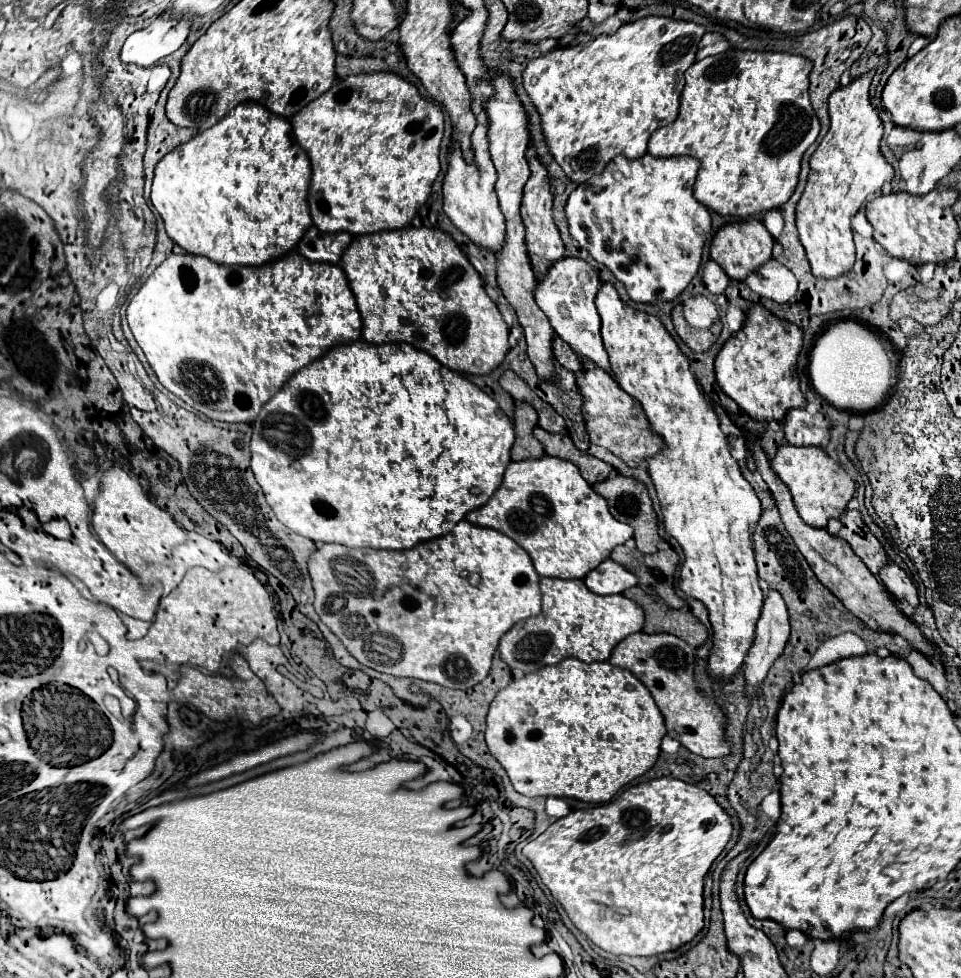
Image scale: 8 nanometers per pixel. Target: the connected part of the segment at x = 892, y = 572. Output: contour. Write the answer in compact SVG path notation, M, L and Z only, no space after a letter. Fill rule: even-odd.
M897 564L883 566L881 572L879 572L879 578L895 598L909 602L913 608L919 606L917 586L911 582L911 578Z

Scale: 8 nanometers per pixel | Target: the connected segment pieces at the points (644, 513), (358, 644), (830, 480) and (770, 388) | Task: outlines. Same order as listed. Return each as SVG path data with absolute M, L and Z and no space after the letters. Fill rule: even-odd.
M611 474L607 480L603 480L599 484L593 484L593 490L607 500L609 512L617 520L621 520L621 522L625 522L633 528L633 540L637 544L637 550L643 552L643 554L653 554L657 550L657 542L661 538L657 534L657 516L655 516L655 510L653 510L653 504L651 504L651 498L647 494L645 484L641 484L635 478L625 478L621 474Z
M467 520L455 524L455 528L445 536L399 552L375 548L357 550L339 544L323 544L309 558L309 574L315 590L315 612L319 614L321 622L327 624L335 636L339 636L349 654L355 656L361 664L377 672L419 678L461 690L479 684L487 676L499 638L515 622L541 612L539 574L535 572L529 554L509 536L471 524ZM349 556L359 556L359 560L371 568L371 576L377 570L395 570L395 582L389 584L379 598L355 596L347 592L345 584L335 574L333 562ZM473 572L481 574L479 586L469 584L467 576Z
M783 444L779 446L777 454L769 460L771 460L771 468L775 470L775 474L791 490L797 512L807 524L815 528L825 528L829 518L839 518L845 512L845 506L855 492L855 482L847 476L847 472L843 470L839 462L827 456L823 448Z
M751 304L745 312L743 328L723 344L715 358L717 386L753 420L783 420L789 408L805 408L805 398L799 390L797 376L797 358L801 346L801 328L773 316L761 304Z

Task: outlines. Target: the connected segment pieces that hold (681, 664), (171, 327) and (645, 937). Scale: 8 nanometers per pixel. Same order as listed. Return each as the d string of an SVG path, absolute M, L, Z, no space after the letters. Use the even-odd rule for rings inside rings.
M635 632L613 648L609 664L633 672L635 678L639 678L647 686L665 718L667 736L679 740L687 750L703 758L717 758L729 754L729 746L723 740L725 714L717 708L713 700L707 700L699 694L693 680L695 650L687 642L673 634Z
M297 250L285 254L283 258L267 262L263 266L223 266L223 264L215 264L207 256L195 256L195 254L187 254L187 252L173 254L153 272L153 276L149 280L145 280L145 284L137 290L137 294L131 296L131 302L127 308L127 320L129 320L131 332L137 340L137 344L141 346L149 366L157 374L159 382L169 392L173 392L177 398L181 398L187 406L199 410L207 418L225 420L225 422L253 422L257 418L261 406L283 386L283 382L293 372L297 372L305 364L313 362L315 358L323 356L331 346L349 344L349 342L355 342L361 338L361 316L359 316L355 296L349 290L349 282L347 282L345 272L341 270L341 266L315 264L315 262L307 260L305 256L301 256Z
M657 778L657 780L649 780L649 782L629 786L621 796L617 796L615 800L611 800L607 804L593 806L593 808L587 808L587 810L571 810L567 816L555 820L541 836L531 840L523 848L523 854L533 862L537 874L541 876L543 884L549 888L551 896L565 908L565 912L569 914L573 924L593 944L597 944L601 950L617 954L617 956L621 956L621 954L655 956L655 954L661 954L661 952L677 950L679 946L691 942L697 936L697 932L703 928L703 884L705 884L705 876L707 876L713 860L727 846L727 842L731 838L731 830L733 830L733 826L731 826L727 812L717 804L717 800L709 792L705 792L697 786L691 786L683 780L677 780L677 778Z

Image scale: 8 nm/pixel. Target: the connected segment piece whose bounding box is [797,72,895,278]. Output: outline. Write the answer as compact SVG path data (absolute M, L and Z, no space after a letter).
M867 72L853 80L847 88L839 88L829 96L829 116L831 116L831 128L819 148L813 152L809 164L809 180L805 186L805 192L801 200L797 202L797 230L799 240L807 252L807 260L811 264L815 278L839 278L841 274L849 272L855 262L855 244L851 234L851 220L861 208L861 204L867 200L867 196L879 194L885 180L893 180L895 170L881 154L881 138L883 138L883 124L873 110L869 102L869 86L871 86L873 72Z

